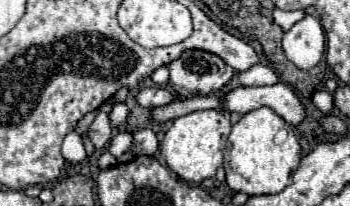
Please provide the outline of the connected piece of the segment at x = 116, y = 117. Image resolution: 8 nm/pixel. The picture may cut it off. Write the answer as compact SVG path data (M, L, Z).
M114 104L112 114L110 114L110 122L112 122L112 126L120 126L120 124L124 124L128 112L130 112L130 110L128 110L126 104Z

